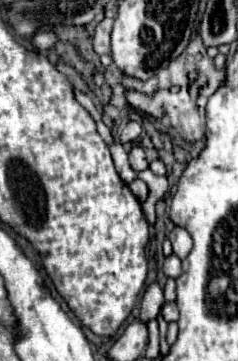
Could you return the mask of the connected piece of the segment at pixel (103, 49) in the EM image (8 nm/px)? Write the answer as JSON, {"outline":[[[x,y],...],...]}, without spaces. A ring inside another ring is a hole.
{"outline":[[[104,18],[94,32],[94,50],[98,54],[108,54],[110,52],[110,34],[112,34],[112,20]]]}

